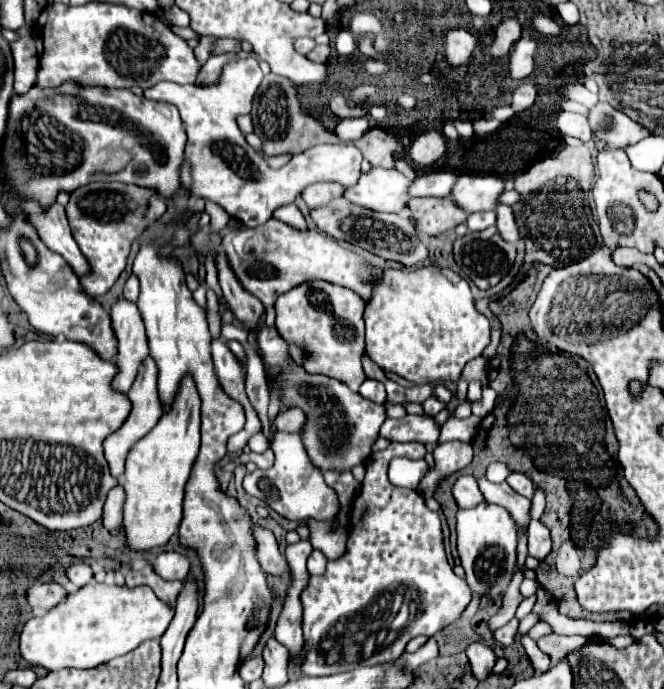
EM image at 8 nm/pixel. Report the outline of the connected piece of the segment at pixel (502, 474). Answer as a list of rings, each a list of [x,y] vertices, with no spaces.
[[[495,462],[487,468],[486,478],[493,483],[502,483],[506,480],[509,473],[510,470],[505,464]]]

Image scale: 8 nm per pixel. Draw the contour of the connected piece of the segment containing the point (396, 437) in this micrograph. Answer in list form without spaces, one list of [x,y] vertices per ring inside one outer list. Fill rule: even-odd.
[[[406,414],[404,418],[398,418],[398,420],[386,420],[380,430],[380,436],[388,438],[388,440],[394,440],[394,442],[412,442],[414,440],[414,442],[422,442],[422,444],[436,442],[438,434],[440,434],[440,424],[428,414],[424,414],[424,416]]]

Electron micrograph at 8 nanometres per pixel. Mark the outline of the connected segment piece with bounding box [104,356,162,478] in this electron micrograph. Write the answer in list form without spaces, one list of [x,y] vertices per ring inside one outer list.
[[[148,356],[142,366],[140,366],[140,372],[136,376],[136,382],[134,386],[130,388],[128,392],[128,400],[132,402],[132,410],[128,414],[128,418],[124,420],[124,424],[112,432],[106,440],[104,440],[104,456],[106,456],[106,462],[110,466],[110,474],[114,478],[120,478],[124,474],[124,462],[126,462],[126,456],[128,456],[128,450],[138,442],[142,440],[160,420],[162,416],[162,406],[158,402],[158,392],[156,392],[156,370],[154,370],[154,360]]]

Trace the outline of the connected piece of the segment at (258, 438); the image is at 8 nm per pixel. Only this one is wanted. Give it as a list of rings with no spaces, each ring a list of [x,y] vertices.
[[[262,430],[258,432],[256,436],[252,436],[252,438],[250,438],[248,446],[250,446],[252,452],[256,453],[263,453],[269,448],[268,441]]]

